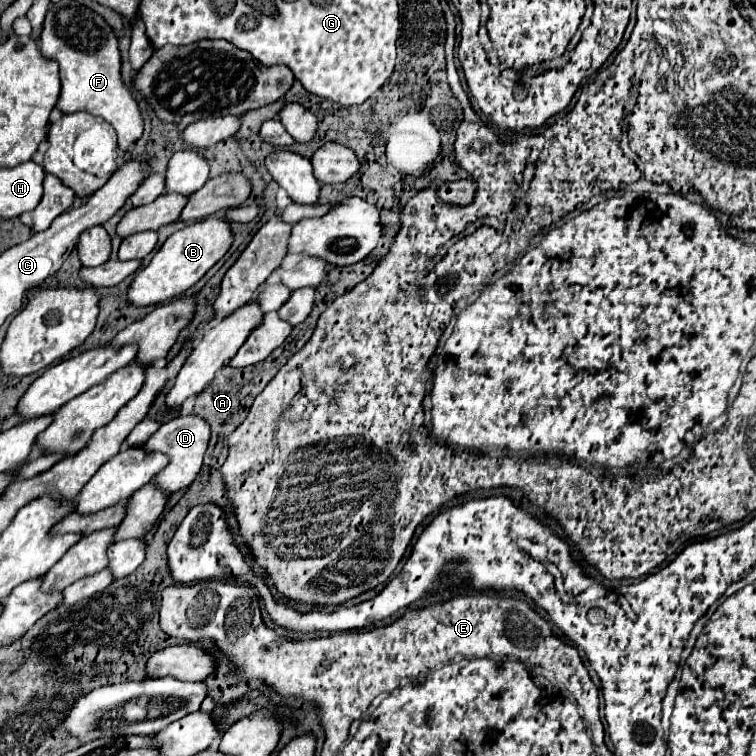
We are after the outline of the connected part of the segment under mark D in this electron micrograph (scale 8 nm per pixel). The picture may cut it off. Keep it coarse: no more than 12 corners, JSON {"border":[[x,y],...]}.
{"border":[[177,416],[145,442],[171,456],[155,476],[169,494],[201,470],[209,424]]}

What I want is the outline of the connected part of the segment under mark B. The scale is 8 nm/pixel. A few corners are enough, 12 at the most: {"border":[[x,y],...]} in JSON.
{"border":[[223,218],[171,234],[127,296],[167,302],[231,248]]}

